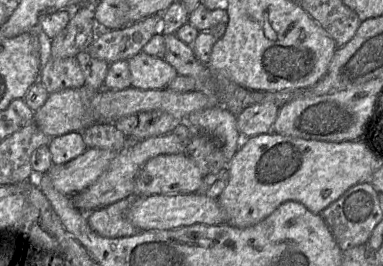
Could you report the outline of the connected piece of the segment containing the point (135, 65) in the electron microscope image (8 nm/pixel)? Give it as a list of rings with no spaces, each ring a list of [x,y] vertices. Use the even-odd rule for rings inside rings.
[[[144,52],[127,60],[131,75],[131,87],[141,90],[168,88],[178,76],[177,71],[164,59],[150,56]]]

